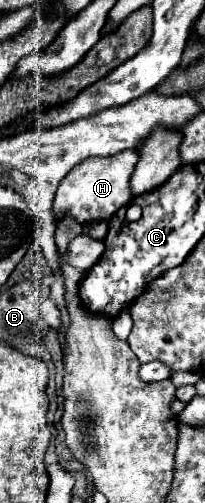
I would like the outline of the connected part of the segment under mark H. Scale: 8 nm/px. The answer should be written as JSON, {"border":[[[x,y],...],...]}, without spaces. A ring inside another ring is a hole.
{"border":[[[121,151],[113,157],[89,157],[75,165],[65,175],[55,193],[53,199],[55,221],[61,221],[67,215],[75,219],[79,225],[93,221],[109,221],[109,217],[113,217],[121,207],[125,207],[131,201],[131,191],[127,185],[137,159],[139,157],[135,151]]]}

